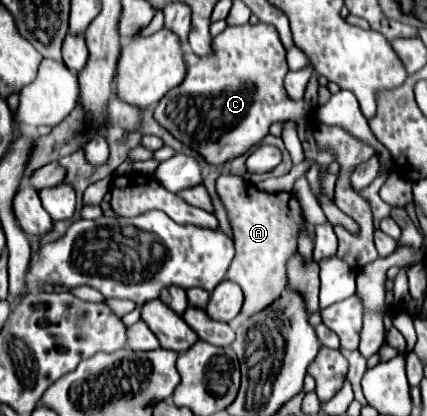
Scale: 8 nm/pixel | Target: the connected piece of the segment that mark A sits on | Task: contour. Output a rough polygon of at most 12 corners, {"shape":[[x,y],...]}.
{"shape":[[217,178],[237,254],[227,278],[245,294],[239,322],[287,288],[303,232],[291,192]]}

